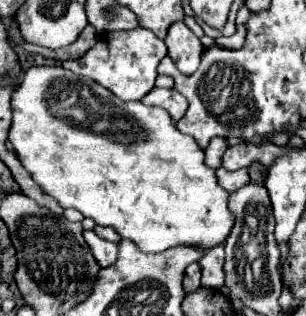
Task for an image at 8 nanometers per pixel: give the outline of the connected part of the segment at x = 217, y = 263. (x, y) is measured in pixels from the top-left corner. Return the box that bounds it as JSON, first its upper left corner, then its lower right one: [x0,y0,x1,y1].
[200,247,224,289]

